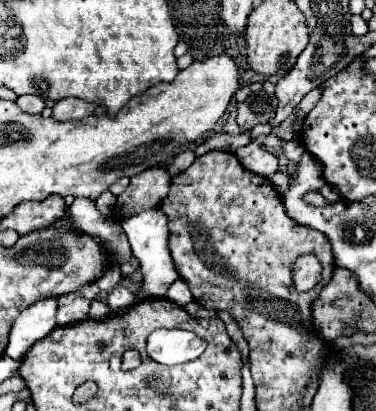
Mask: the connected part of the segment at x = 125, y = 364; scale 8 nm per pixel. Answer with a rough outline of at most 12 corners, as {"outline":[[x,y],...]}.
{"outline":[[139,352],[121,356],[121,370],[133,370],[141,362]]}

